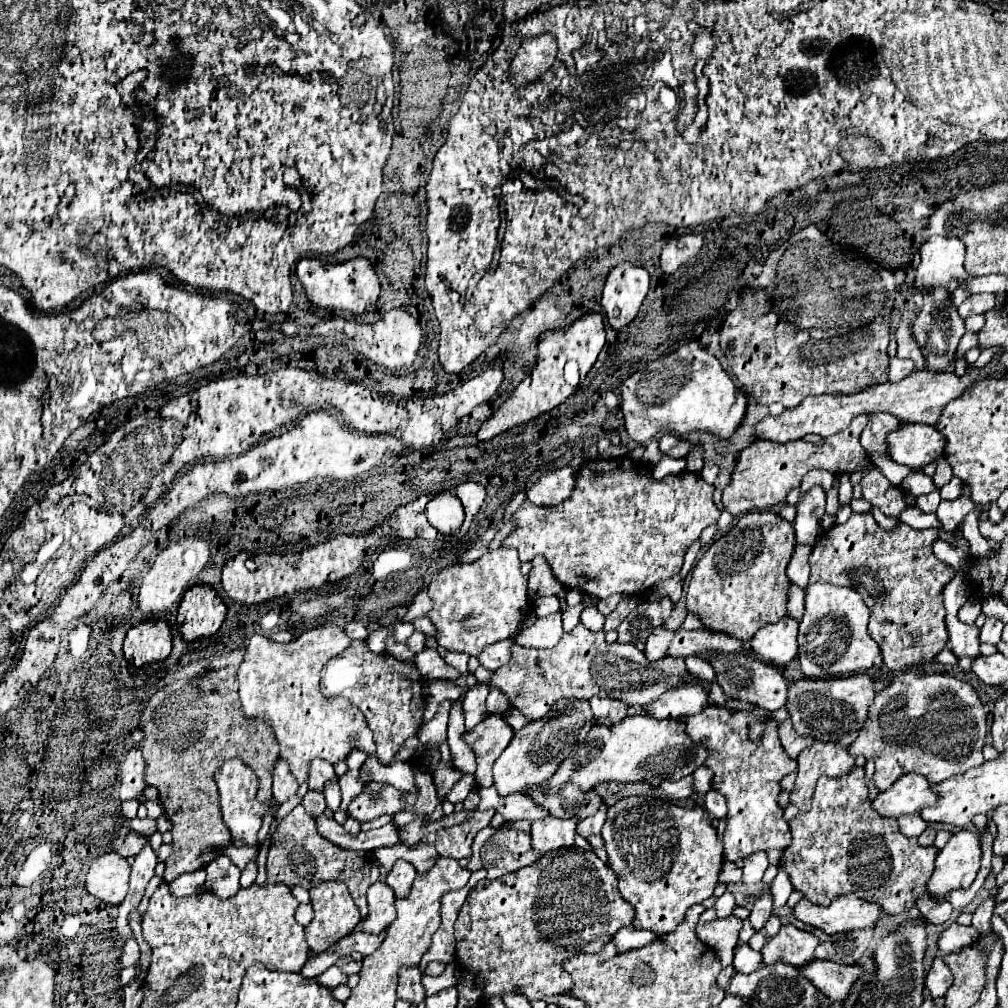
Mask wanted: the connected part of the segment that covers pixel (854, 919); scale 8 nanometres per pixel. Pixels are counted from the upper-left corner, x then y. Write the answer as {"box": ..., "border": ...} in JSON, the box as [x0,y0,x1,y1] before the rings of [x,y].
{"box":[792,893,880,935],"border":[[[856,893],[840,895],[828,907],[810,905],[810,901],[800,899],[792,907],[792,915],[802,923],[822,929],[826,935],[850,929],[866,929],[880,921],[878,903],[864,901]]]}

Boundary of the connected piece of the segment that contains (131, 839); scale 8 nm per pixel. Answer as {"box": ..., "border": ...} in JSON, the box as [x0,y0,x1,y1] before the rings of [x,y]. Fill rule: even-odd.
{"box":[118,833,142,859],"border":[[[128,833],[128,837],[124,839],[124,845],[118,849],[118,853],[128,859],[128,857],[134,857],[136,853],[140,853],[142,849],[142,837],[136,835],[136,833]]]}

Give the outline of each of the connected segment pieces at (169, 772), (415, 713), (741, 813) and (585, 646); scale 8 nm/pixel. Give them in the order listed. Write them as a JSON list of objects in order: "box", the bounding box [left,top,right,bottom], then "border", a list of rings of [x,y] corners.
[{"box":[128,643,278,881],"border":[[[174,643],[174,651],[170,659],[162,663],[162,667],[184,667],[178,671],[178,679],[168,679],[166,673],[170,669],[150,669],[150,665],[142,667],[140,673],[134,677],[134,687],[128,691],[128,699],[140,701],[134,707],[136,725],[142,729],[144,739],[138,743],[142,749],[144,761],[146,761],[146,785],[158,789],[158,799],[162,803],[164,813],[172,821],[172,855],[166,859],[166,871],[164,881],[174,881],[178,875],[196,871],[202,865],[198,865],[198,853],[205,848],[215,847],[224,849],[231,844],[231,834],[226,825],[222,825],[222,813],[218,809],[218,789],[214,785],[214,769],[222,765],[222,761],[230,757],[242,757],[250,769],[260,779],[258,799],[268,801],[272,797],[272,769],[278,761],[278,741],[274,739],[274,731],[268,721],[258,717],[246,717],[240,705],[238,697],[238,681],[236,671],[244,659],[245,645],[226,653],[226,655],[182,655],[180,643]]]},{"box":[320,641,424,765],"border":[[[358,641],[340,657],[326,663],[320,681],[320,689],[326,697],[344,697],[364,713],[374,733],[378,759],[384,765],[394,759],[404,739],[416,735],[420,727],[424,711],[422,685],[424,679],[412,663],[400,663],[390,655],[374,655]]]},{"box":[686,707,796,861],"border":[[[706,707],[702,713],[686,719],[686,731],[696,741],[708,747],[710,757],[704,765],[714,771],[712,787],[726,795],[726,861],[740,861],[756,851],[786,849],[790,845],[790,827],[784,819],[784,809],[776,797],[780,793],[780,779],[796,769],[796,761],[790,759],[778,739],[778,723],[768,721],[766,733],[760,743],[748,739],[748,719],[752,715],[768,715],[766,709],[756,711],[730,711],[726,707]]]},{"box":[488,623,700,721],"border":[[[578,623],[574,631],[564,633],[558,645],[552,649],[534,649],[514,643],[510,653],[510,661],[494,671],[488,687],[500,689],[508,697],[510,705],[530,721],[544,717],[554,701],[566,697],[618,697],[630,707],[646,707],[674,685],[700,683],[698,677],[686,671],[684,659],[664,657],[656,663],[646,661],[644,653],[632,643],[606,643],[604,633],[592,633],[582,623]]]}]

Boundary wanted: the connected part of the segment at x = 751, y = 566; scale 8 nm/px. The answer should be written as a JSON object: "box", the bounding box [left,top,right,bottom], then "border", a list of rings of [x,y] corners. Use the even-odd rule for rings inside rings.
{"box":[686,511,794,641],"border":[[[770,511],[746,513],[708,547],[692,569],[690,593],[686,595],[688,611],[696,613],[712,631],[750,641],[762,625],[780,621],[786,615],[790,587],[786,565],[790,563],[794,545],[792,523]]]}

